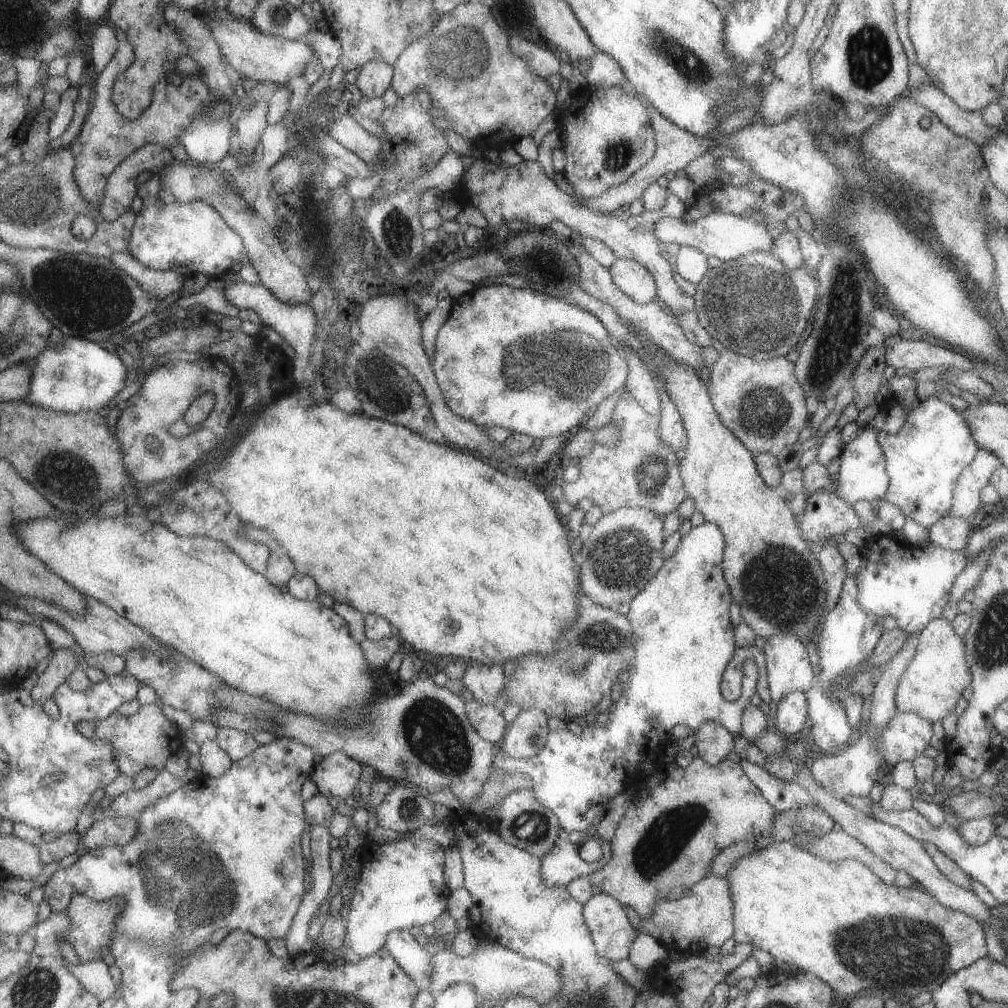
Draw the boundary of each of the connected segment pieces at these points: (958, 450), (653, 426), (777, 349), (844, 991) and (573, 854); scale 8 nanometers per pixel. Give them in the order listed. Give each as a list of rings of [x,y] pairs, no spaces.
[[[934,397],[916,406],[897,434],[881,435],[880,448],[889,478],[883,498],[922,527],[932,527],[948,515],[954,484],[980,450],[963,415]]]
[[[624,391],[615,403],[611,422],[618,426],[618,446],[600,446],[590,450],[588,456],[580,460],[580,476],[574,482],[562,484],[564,495],[573,498],[589,497],[593,503],[600,506],[605,512],[620,508],[637,508],[648,510],[660,518],[665,518],[680,507],[687,499],[686,490],[680,480],[678,464],[680,455],[672,452],[672,448],[664,446],[664,442],[658,440],[658,424],[661,420],[658,415],[647,414],[632,398],[629,392]]]
[[[755,251],[732,261],[722,262],[717,268],[709,269],[695,287],[695,314],[707,335],[720,341],[725,349],[756,361],[781,358],[797,348],[810,328],[818,302],[818,282],[813,272],[803,267],[785,270],[771,253],[765,251]]]
[[[792,840],[775,841],[773,844],[766,846],[764,850],[756,850],[752,854],[740,856],[736,860],[736,864],[730,868],[730,872],[726,874],[728,886],[730,886],[730,898],[732,900],[732,926],[734,933],[732,938],[736,944],[752,944],[754,948],[767,952],[776,958],[779,964],[787,963],[792,966],[796,965],[798,969],[814,974],[820,978],[830,989],[840,998],[853,998],[862,990],[870,988],[884,988],[886,984],[904,984],[904,994],[908,992],[910,998],[918,996],[920,992],[928,992],[922,990],[922,986],[928,988],[928,984],[934,984],[934,980],[942,974],[949,976],[952,972],[971,966],[980,958],[987,956],[987,945],[983,926],[976,921],[976,918],[947,908],[935,900],[927,891],[919,885],[912,888],[902,888],[900,886],[888,886],[880,881],[880,878],[873,874],[864,864],[855,859],[843,860],[824,860],[800,846],[796,846]]]
[[[559,840],[542,860],[542,878],[552,884],[568,885],[580,876],[588,876],[606,866],[612,856],[612,842],[596,840],[604,850],[604,856],[596,862],[584,862],[578,854],[580,843]]]

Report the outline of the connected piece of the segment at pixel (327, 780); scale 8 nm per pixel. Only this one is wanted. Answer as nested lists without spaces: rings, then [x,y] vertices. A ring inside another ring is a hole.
[[[341,751],[336,752],[317,766],[313,780],[324,795],[345,801],[360,786],[364,766],[356,758]]]

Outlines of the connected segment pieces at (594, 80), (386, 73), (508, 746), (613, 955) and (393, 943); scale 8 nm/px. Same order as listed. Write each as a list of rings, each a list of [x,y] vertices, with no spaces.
[[[598,51],[589,61],[590,68],[586,72],[585,80],[592,88],[600,91],[607,87],[627,86],[625,75],[620,70],[620,66],[605,53]]]
[[[371,61],[359,74],[357,86],[366,97],[384,97],[393,87],[395,66]]]
[[[521,710],[507,726],[502,750],[514,759],[528,759],[544,748],[548,730],[548,718],[542,710]]]
[[[604,892],[593,895],[584,903],[583,918],[594,940],[595,954],[614,963],[628,959],[638,932],[616,898]]]
[[[396,930],[388,938],[387,948],[421,990],[430,988],[435,974],[434,957],[410,930]]]

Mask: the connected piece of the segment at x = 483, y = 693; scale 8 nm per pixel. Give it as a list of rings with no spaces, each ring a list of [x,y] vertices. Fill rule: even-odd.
[[[474,664],[467,668],[463,678],[466,689],[472,694],[473,700],[483,704],[496,704],[502,686],[504,686],[504,672],[502,666],[496,664]]]

